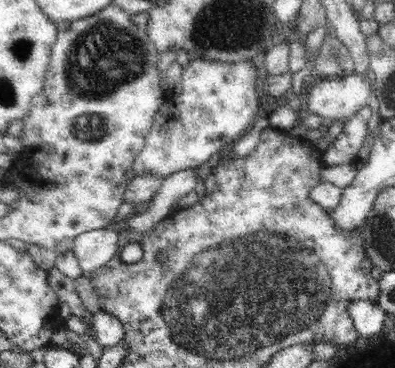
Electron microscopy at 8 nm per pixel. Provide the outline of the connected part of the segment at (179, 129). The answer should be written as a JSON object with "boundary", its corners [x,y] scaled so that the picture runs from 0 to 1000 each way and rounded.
{"boundary":[[[509,155],[478,166],[473,179],[461,182],[461,209],[448,228],[458,245],[433,247],[413,261],[418,277],[413,288],[403,288],[403,302],[392,310],[367,397],[337,438],[342,476],[382,470],[403,476],[413,489],[441,467],[537,443],[565,399],[582,399],[610,370],[641,326],[638,315],[646,315],[661,285],[671,283],[666,266],[651,261],[648,185],[635,160],[577,171]]]}

